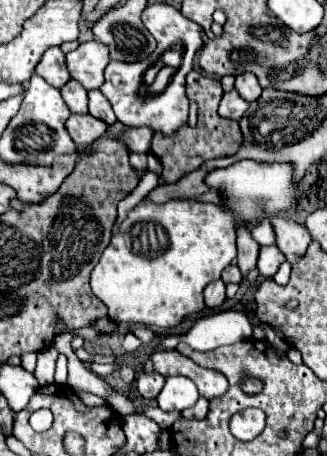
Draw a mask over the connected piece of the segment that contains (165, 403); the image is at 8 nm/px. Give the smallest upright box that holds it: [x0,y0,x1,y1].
[158,377,198,411]

